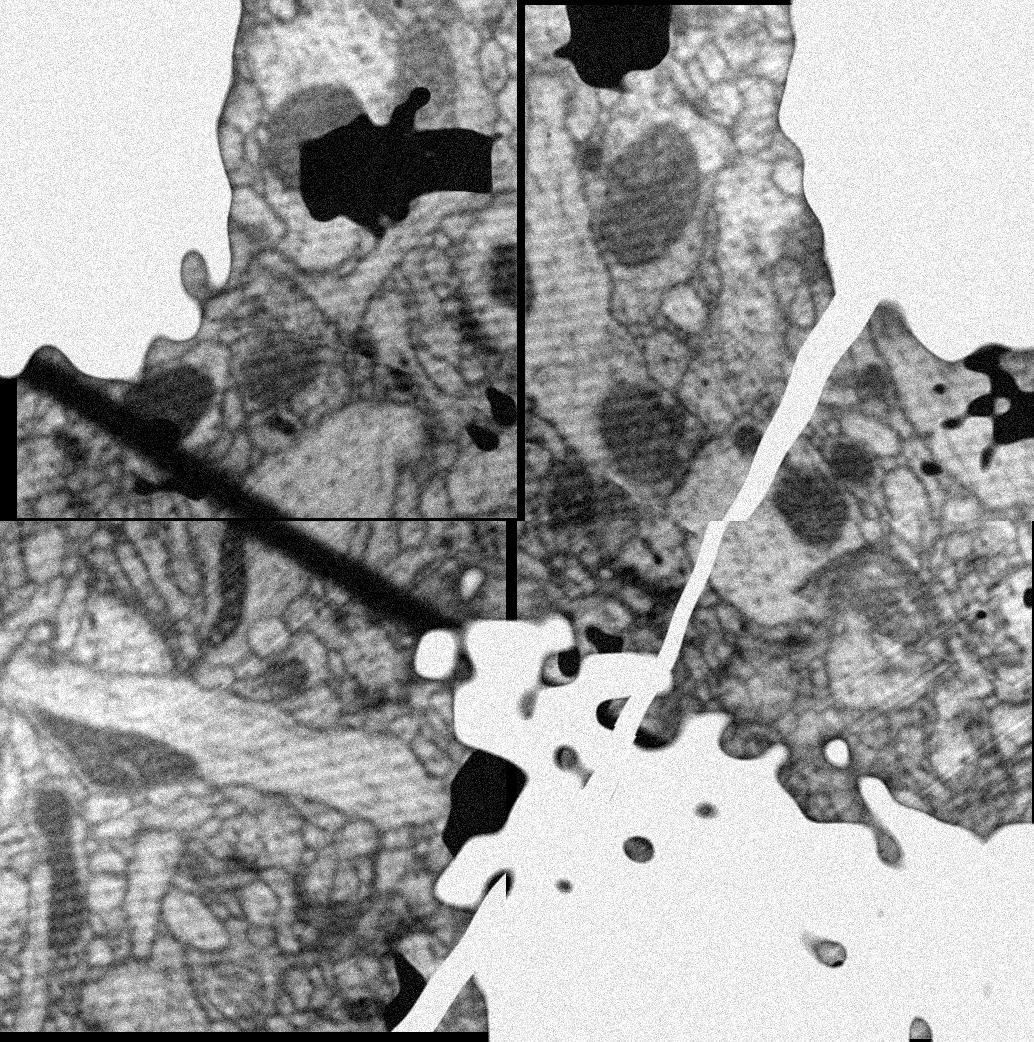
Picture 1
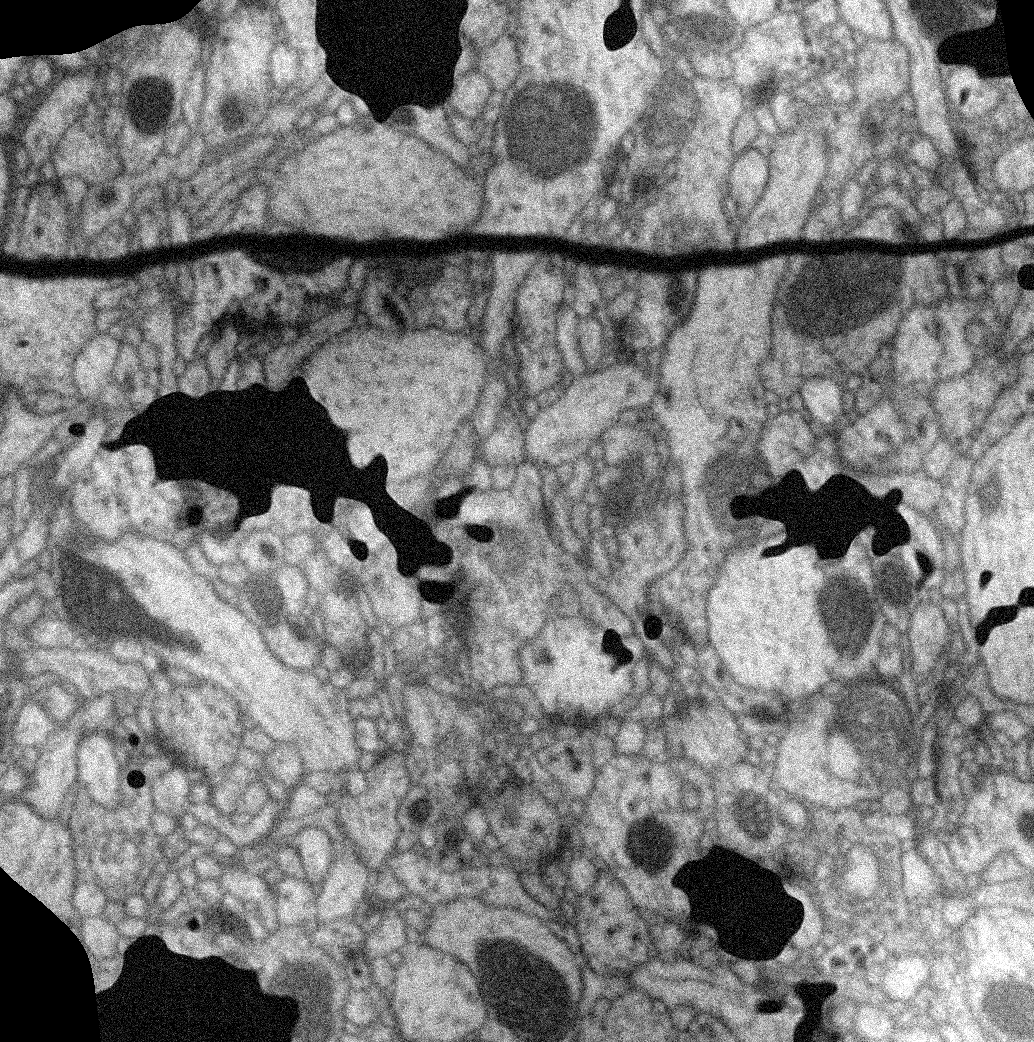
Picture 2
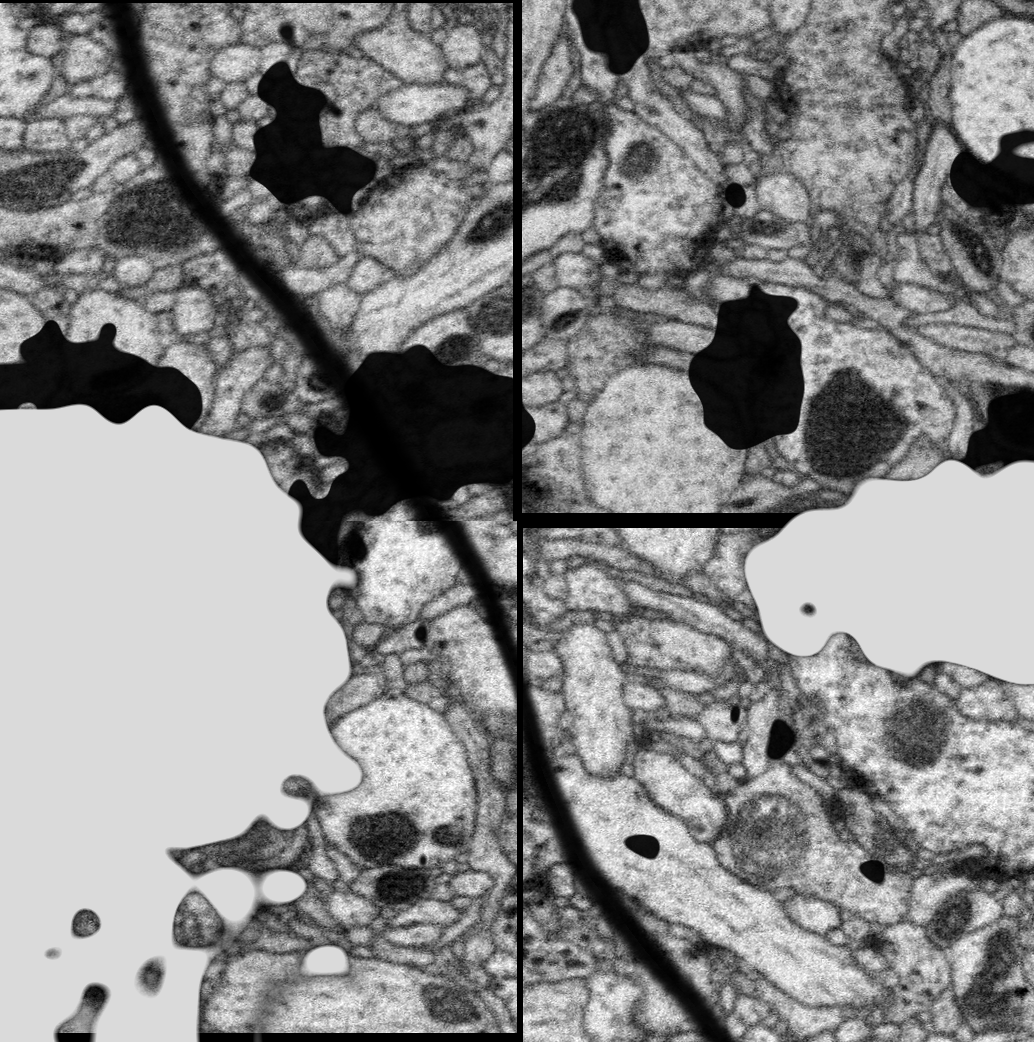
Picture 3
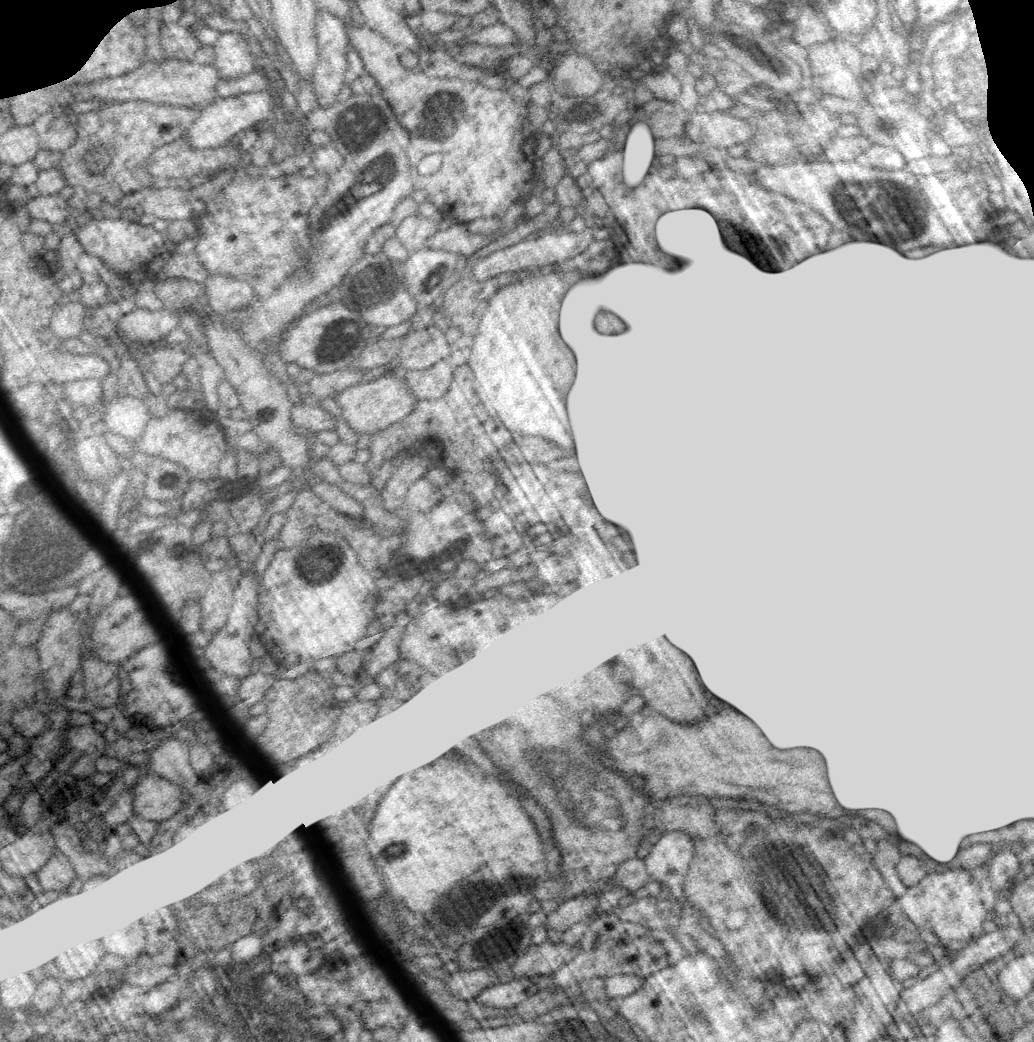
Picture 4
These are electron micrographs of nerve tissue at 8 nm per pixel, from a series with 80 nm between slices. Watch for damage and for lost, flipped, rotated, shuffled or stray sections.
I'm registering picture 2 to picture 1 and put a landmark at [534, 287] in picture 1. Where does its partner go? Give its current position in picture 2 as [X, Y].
[698, 308]

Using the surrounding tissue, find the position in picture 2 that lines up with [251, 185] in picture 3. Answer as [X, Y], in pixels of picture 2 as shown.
[208, 882]

